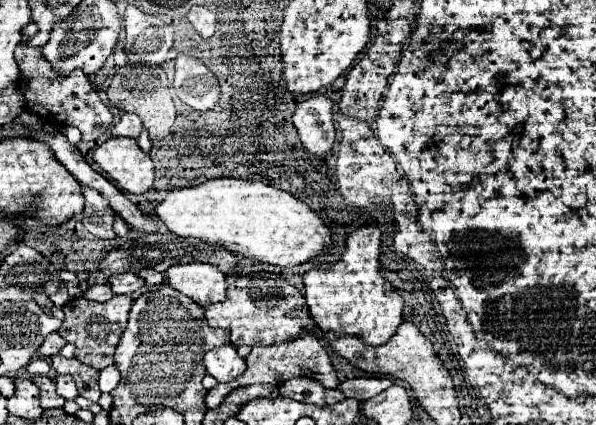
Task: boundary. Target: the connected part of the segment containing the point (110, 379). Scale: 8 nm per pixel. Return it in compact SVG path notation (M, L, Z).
M109 365L107 369L103 369L101 371L101 375L99 375L99 387L101 387L101 391L103 393L109 393L109 391L113 391L117 385L119 385L119 371L117 371L117 367L115 365Z

